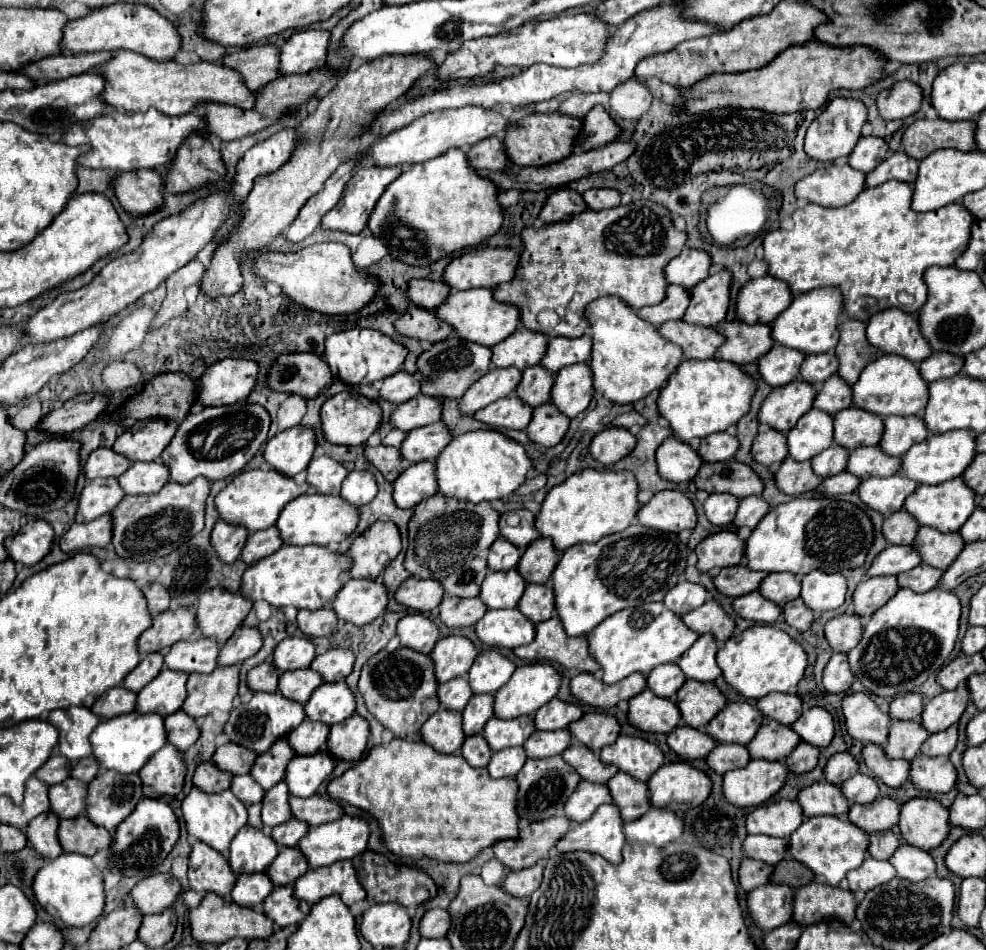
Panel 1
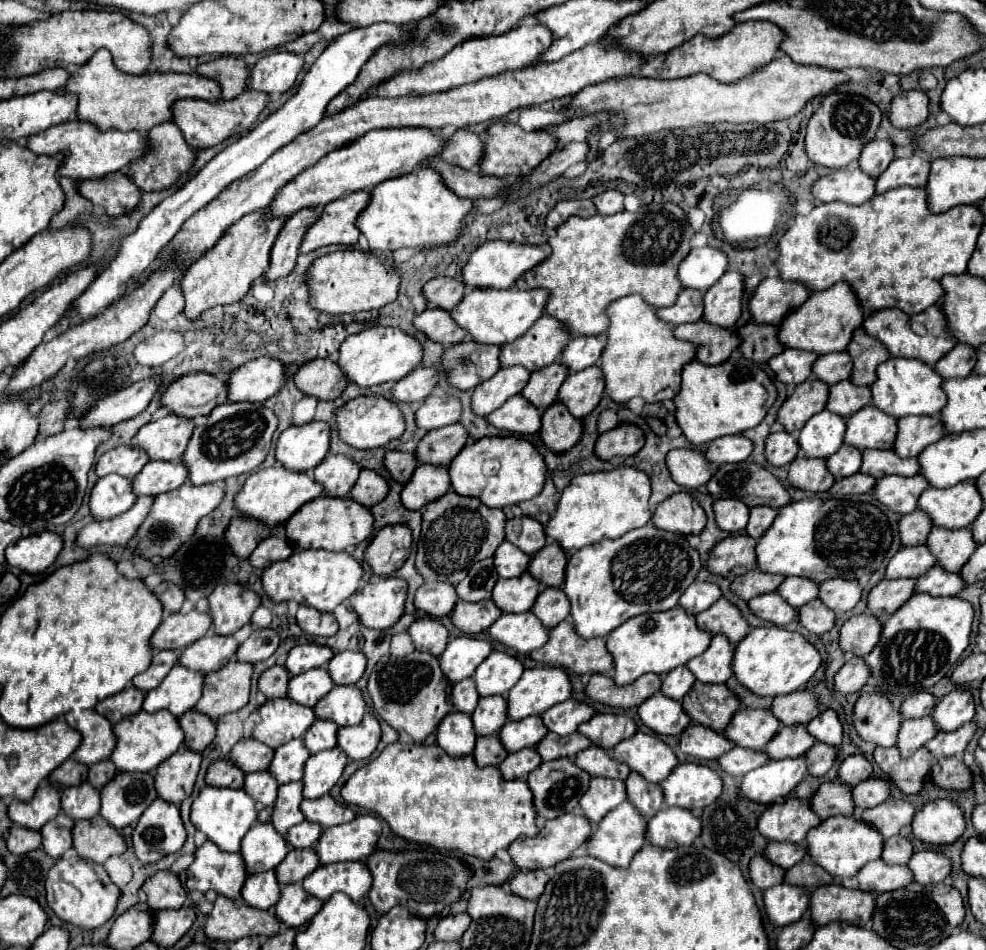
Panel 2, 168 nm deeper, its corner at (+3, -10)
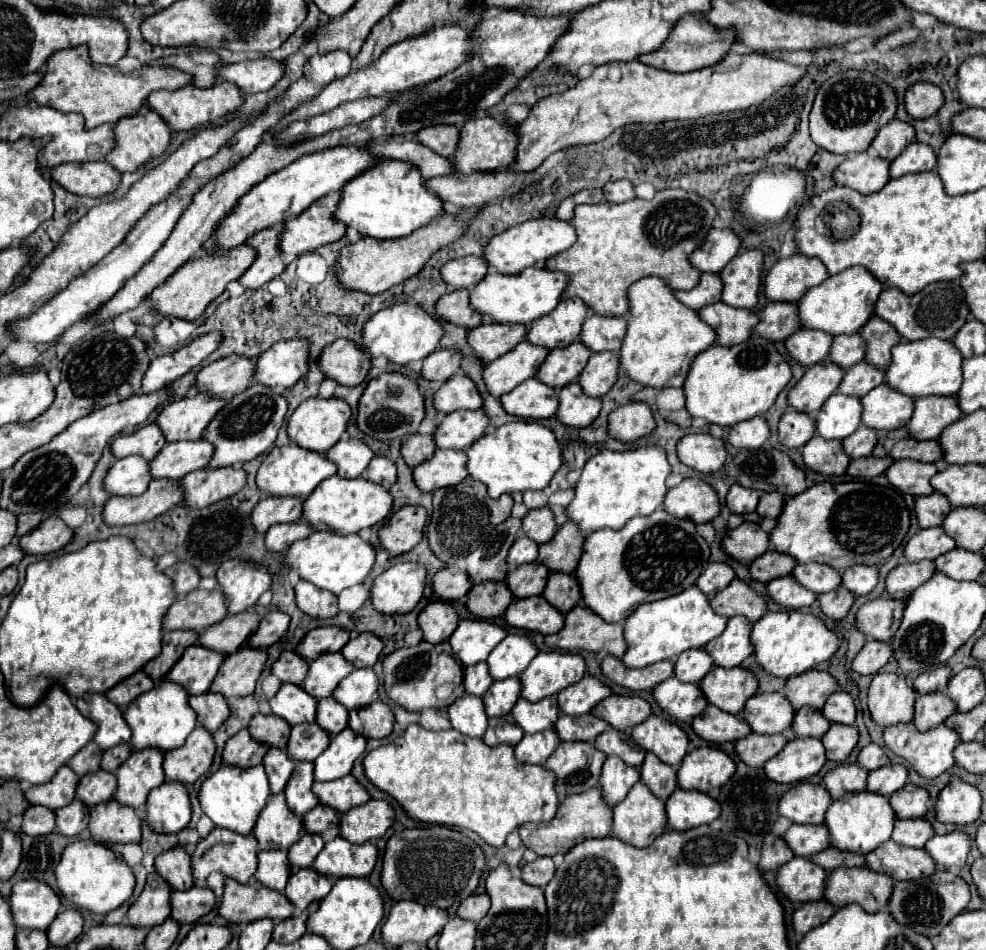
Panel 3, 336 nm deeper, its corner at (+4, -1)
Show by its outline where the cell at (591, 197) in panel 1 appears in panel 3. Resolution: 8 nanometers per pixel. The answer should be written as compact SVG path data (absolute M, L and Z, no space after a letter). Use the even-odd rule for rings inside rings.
M616 180L616 182L608 182L604 188L604 200L606 202L628 202L634 198L634 190L632 184L628 180Z

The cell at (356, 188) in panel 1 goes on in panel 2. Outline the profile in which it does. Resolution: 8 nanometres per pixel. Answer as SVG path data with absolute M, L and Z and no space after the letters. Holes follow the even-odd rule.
M349 193L349 197L325 205L317 221L307 229L299 253L309 253L325 245L355 245L361 235L355 227L355 219L367 203L367 193Z

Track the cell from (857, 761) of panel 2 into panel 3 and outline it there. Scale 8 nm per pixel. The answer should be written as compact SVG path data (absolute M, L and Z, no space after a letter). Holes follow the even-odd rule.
M868 744L858 752L858 764L866 770L876 770L880 766L888 764L888 758L884 754L884 750L876 744Z

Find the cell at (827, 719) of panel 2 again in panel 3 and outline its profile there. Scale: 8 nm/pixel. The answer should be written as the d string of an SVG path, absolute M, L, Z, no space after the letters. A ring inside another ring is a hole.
M834 692L826 700L822 712L824 712L824 718L830 720L832 724L852 724L856 718L856 708L854 708L852 696L846 692Z

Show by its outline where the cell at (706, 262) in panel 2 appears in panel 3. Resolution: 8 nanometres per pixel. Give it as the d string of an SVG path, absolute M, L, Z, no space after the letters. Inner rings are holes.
M712 228L698 250L688 258L698 272L720 272L740 250L738 236L728 228Z

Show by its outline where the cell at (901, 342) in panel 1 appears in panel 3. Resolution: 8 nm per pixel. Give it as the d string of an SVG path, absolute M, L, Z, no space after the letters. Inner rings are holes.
M952 280L952 282L934 282L928 288L920 290L916 296L904 296L904 292L900 292L898 288L886 288L878 296L878 302L874 306L874 316L892 324L894 330L904 340L922 340L928 336L952 340L952 336L956 336L956 332L970 318L970 310L964 302L958 280Z

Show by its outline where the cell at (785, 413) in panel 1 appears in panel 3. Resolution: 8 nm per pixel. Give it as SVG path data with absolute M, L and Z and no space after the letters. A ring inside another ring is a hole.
M830 360L810 366L798 380L798 384L788 392L788 406L792 406L796 412L814 416L822 408L822 404L836 392L842 376L842 368L838 368Z

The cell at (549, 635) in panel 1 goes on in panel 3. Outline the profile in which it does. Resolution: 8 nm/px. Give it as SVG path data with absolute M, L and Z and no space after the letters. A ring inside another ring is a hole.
M574 606L566 614L564 628L552 636L546 636L544 644L548 648L562 650L562 652L594 652L594 654L606 652L606 654L612 654L616 658L622 658L622 654L626 652L626 642L622 638L622 624L608 624L584 606Z

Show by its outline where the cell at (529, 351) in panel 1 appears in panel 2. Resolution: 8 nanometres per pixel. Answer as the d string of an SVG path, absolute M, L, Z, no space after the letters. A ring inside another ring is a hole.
M543 315L525 335L509 345L503 345L501 367L523 365L529 371L543 369L563 353L569 339L571 335L561 321L551 315Z

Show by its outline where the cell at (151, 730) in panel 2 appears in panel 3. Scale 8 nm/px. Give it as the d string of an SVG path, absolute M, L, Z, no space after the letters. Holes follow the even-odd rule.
M162 682L160 686L152 688L150 692L144 692L144 696L138 696L126 710L124 720L128 722L132 730L130 746L132 750L144 750L144 748L158 748L162 752L180 748L188 734L196 728L196 714L192 708L188 708L188 696L182 690L182 686L174 682Z

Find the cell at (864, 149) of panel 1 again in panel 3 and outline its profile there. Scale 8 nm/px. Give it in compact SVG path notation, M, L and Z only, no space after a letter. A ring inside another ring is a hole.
M892 120L876 134L876 140L872 140L872 150L876 150L876 154L884 160L894 160L914 140L914 128L910 124Z

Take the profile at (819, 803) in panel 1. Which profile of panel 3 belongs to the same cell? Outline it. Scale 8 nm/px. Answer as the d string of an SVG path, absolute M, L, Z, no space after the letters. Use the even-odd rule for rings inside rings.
M844 764L844 766L838 766L830 772L826 772L822 782L824 782L824 788L830 792L832 800L838 800L848 792L864 790L866 774L868 774L868 770L864 770L858 764Z

